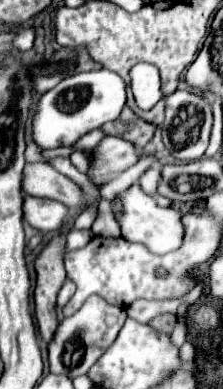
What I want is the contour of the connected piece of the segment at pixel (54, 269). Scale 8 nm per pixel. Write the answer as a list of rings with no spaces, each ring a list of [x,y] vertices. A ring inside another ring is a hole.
[[[56,237],[42,249],[42,253],[36,259],[38,281],[34,289],[34,305],[36,305],[34,313],[36,313],[38,333],[46,343],[52,341],[58,329],[54,291],[58,291],[62,281],[66,279],[62,257],[64,257],[64,237]]]

